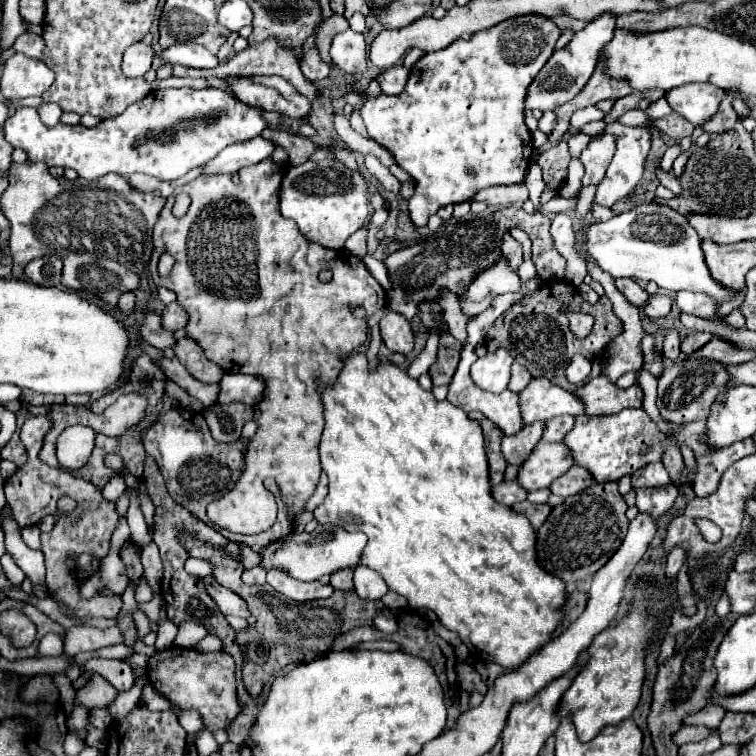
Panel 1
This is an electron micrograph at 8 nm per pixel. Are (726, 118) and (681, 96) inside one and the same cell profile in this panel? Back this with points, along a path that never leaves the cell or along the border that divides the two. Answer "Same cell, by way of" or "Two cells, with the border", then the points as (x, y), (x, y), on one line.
Two cells, with the border (703, 126), (705, 122), (711, 121), (714, 118), (714, 115), (718, 113), (720, 103), (722, 102), (725, 93)

